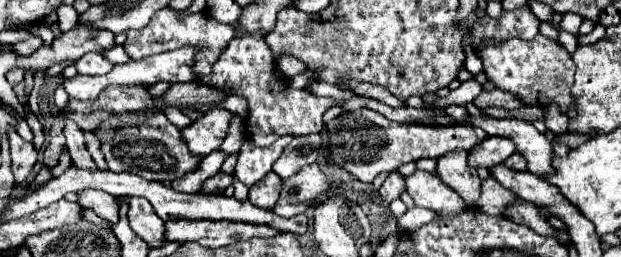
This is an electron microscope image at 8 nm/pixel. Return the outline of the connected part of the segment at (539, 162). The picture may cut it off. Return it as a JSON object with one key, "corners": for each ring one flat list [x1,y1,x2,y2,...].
{"corners":[[467,115,463,125,475,125,487,131,489,135,505,135,509,137,515,145,517,151,527,157,527,171,543,177,551,175,551,159,553,159,553,149,551,141,539,133,531,123,525,123,521,119,493,119,493,117,483,115]]}

